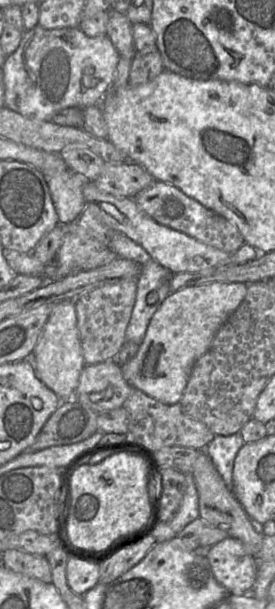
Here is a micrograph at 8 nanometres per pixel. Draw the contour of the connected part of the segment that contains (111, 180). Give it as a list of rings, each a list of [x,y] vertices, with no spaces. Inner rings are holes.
[[[134,162],[106,163],[93,184],[101,191],[116,197],[134,198],[140,191],[156,182],[141,165]]]

